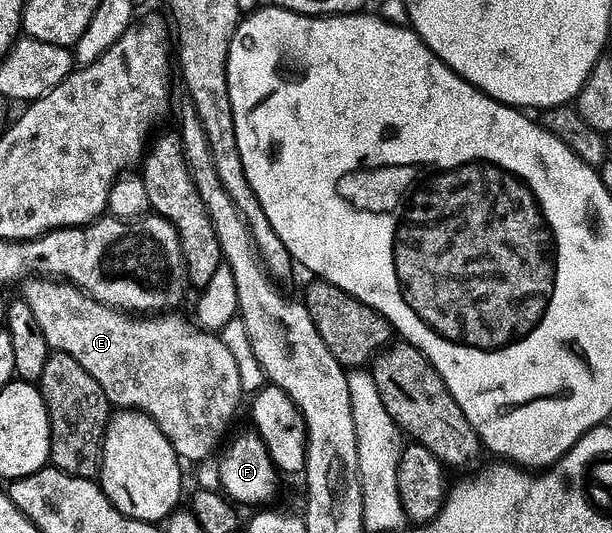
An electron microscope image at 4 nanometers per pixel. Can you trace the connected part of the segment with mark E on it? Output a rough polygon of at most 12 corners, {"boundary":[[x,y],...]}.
{"boundary":[[49,277],[24,287],[54,352],[178,460],[226,442],[243,398],[220,334]]}

